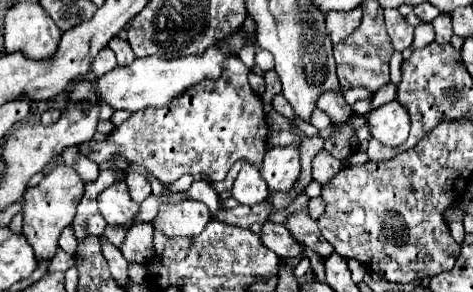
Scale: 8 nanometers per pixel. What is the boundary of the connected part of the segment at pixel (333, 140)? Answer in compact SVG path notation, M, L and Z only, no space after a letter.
M353 112L345 124L333 124L333 126L335 132L329 138L325 138L325 150L339 160L347 160L353 152L357 152L359 140L355 136L355 130L367 126L367 116L359 116Z

